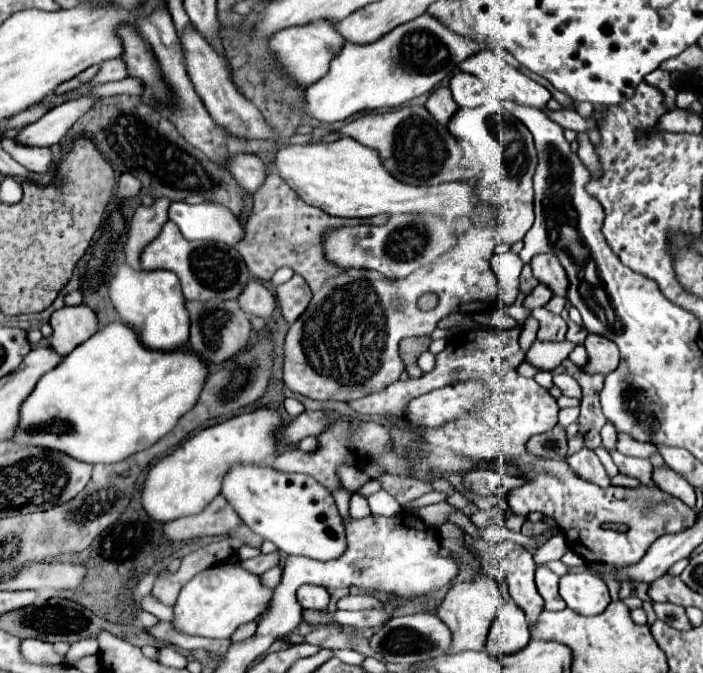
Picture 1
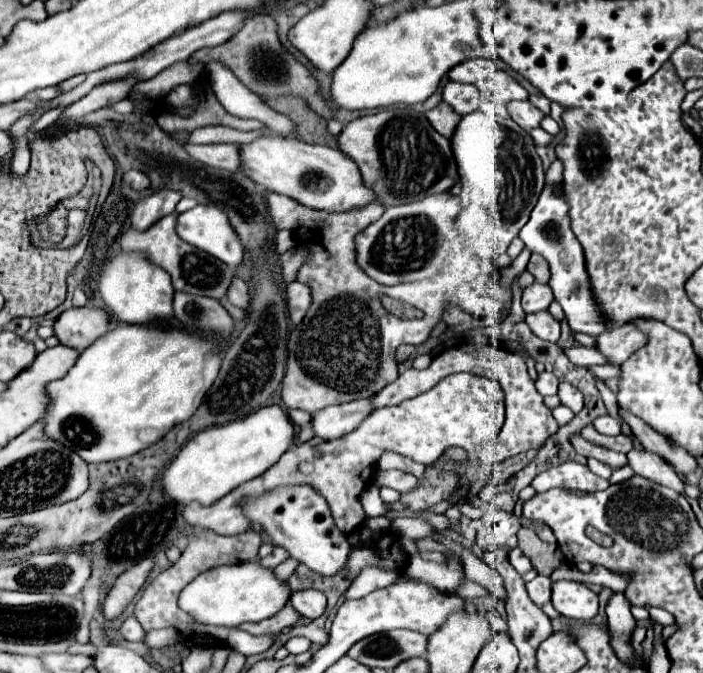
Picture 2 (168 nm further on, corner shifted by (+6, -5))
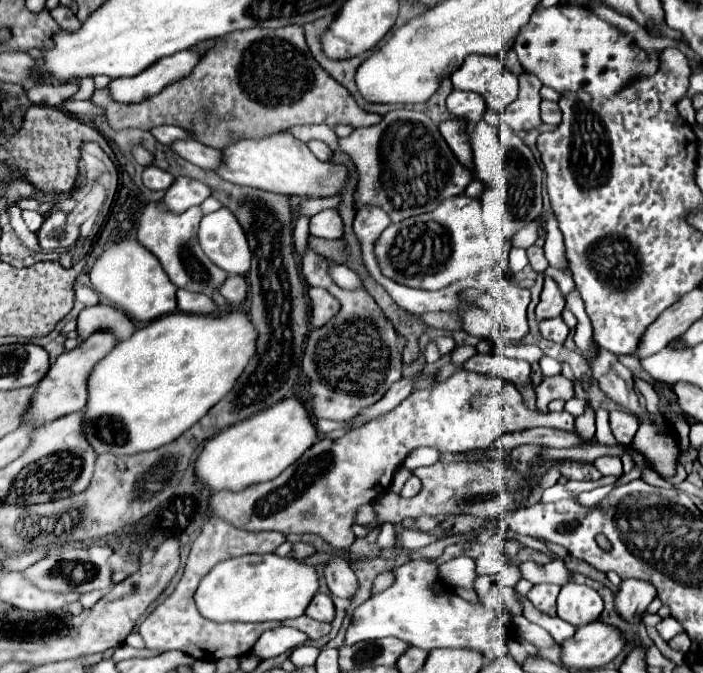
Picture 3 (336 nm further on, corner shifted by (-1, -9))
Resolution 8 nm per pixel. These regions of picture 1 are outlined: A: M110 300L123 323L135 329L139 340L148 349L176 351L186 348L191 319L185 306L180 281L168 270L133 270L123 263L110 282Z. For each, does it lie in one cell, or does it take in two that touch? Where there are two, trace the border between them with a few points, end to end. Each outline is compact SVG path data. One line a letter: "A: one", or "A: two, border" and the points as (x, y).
A: one

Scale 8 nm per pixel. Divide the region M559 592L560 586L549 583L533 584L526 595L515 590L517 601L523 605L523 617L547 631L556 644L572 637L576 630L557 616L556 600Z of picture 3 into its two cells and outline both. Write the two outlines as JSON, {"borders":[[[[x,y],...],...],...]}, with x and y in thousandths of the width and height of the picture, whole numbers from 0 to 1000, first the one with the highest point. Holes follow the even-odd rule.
{"borders":[[[[781,866],[758,868],[750,889],[755,892],[760,902],[777,914],[792,915],[791,892],[797,880],[797,871]]],[[[733,877],[735,893],[744,899],[744,917],[755,923],[755,926],[767,929],[774,938],[778,938],[780,944],[784,944],[785,949],[791,952],[791,957],[797,957],[801,951],[814,947],[819,933],[812,930],[811,926],[805,926],[795,915],[777,914],[765,903],[760,902],[755,892],[750,889],[750,883],[745,884]]]]}

